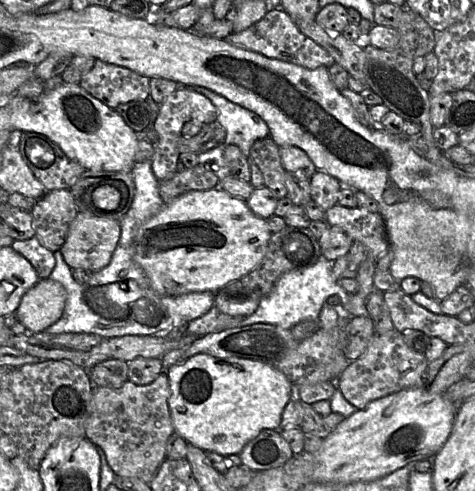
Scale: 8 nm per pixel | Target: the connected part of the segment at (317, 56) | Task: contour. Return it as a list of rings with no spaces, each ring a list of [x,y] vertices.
[[[281,8],[269,10],[260,21],[239,33],[231,33],[226,40],[233,45],[260,53],[268,58],[293,63],[310,70],[320,66],[329,68],[334,63],[329,52],[304,35]]]

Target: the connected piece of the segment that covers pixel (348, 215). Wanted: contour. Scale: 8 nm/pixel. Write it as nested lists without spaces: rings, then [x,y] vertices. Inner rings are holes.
[[[337,203],[326,211],[324,220],[329,226],[342,228],[352,241],[360,242],[375,261],[389,249],[385,222],[379,213]]]

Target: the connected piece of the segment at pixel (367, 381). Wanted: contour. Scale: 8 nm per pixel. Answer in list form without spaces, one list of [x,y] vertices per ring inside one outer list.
[[[374,288],[365,305],[374,322],[374,335],[365,352],[351,361],[336,381],[336,387],[357,410],[363,410],[370,402],[390,394],[426,386],[425,375],[429,364],[424,353],[410,348],[404,341],[403,333],[395,329],[382,291]]]

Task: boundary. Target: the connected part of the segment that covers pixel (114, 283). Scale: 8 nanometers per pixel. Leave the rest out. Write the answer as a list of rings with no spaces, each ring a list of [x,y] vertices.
[[[151,160],[137,162],[132,174],[135,194],[127,213],[120,219],[120,239],[110,263],[93,272],[86,283],[78,283],[72,275],[72,268],[66,263],[61,251],[55,251],[56,265],[50,274],[52,280],[63,285],[67,292],[64,312],[61,318],[45,331],[60,333],[93,333],[103,338],[133,336],[162,336],[174,328],[188,324],[208,313],[214,305],[214,293],[210,291],[191,292],[178,296],[157,294],[133,255],[133,241],[138,229],[164,206],[159,194],[159,181],[152,171]]]

